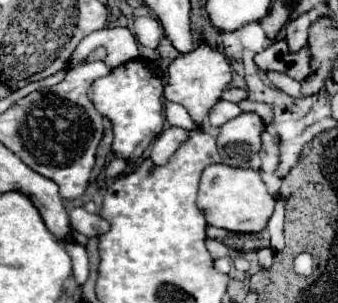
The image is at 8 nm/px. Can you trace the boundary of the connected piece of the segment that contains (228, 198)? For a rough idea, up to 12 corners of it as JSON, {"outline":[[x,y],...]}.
{"outline":[[206,166],[198,208],[230,232],[260,232],[274,212],[258,170]]}

